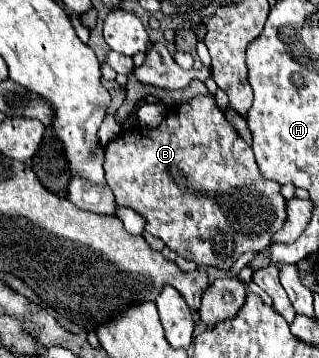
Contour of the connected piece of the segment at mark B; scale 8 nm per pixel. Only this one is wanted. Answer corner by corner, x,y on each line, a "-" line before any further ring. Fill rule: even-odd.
199,95
199,97
195,97
195,99
191,99
191,101
183,103
183,105
177,105
173,109
169,109
169,113
165,115
163,123
157,129
137,127
135,131
123,133
117,139
113,139
105,147
105,173
107,173
107,183
109,183
109,187
111,187
113,195
115,195
115,201
119,205
125,205
125,207
131,207
131,209
139,211
147,219
147,227
145,227
147,233
159,237
179,257
189,259
189,261
195,261
199,267
217,267
217,269
229,271
233,267
233,261
237,261
237,257
241,257
241,253
247,253
247,251
259,253
259,251
263,251
269,245
273,233
277,233
283,227
285,217
287,217
285,215
285,199
281,195
281,185
277,181
265,179
259,173
251,145
247,145
241,139
241,135
235,131
235,127
225,119
225,113
219,107
215,107
215,101
211,97
205,97
205,95

